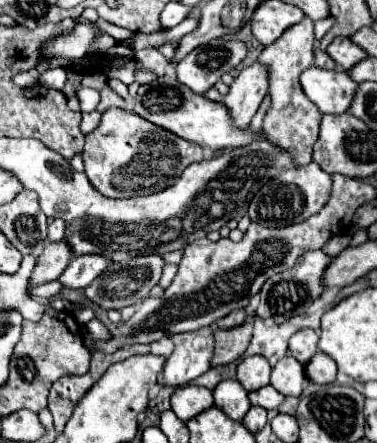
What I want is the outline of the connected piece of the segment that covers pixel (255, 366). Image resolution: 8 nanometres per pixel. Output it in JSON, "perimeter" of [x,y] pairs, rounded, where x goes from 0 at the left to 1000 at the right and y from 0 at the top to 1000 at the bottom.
{"perimeter":[[[663,804],[631,822],[631,862],[653,885],[716,867],[716,822],[700,804]]]}

